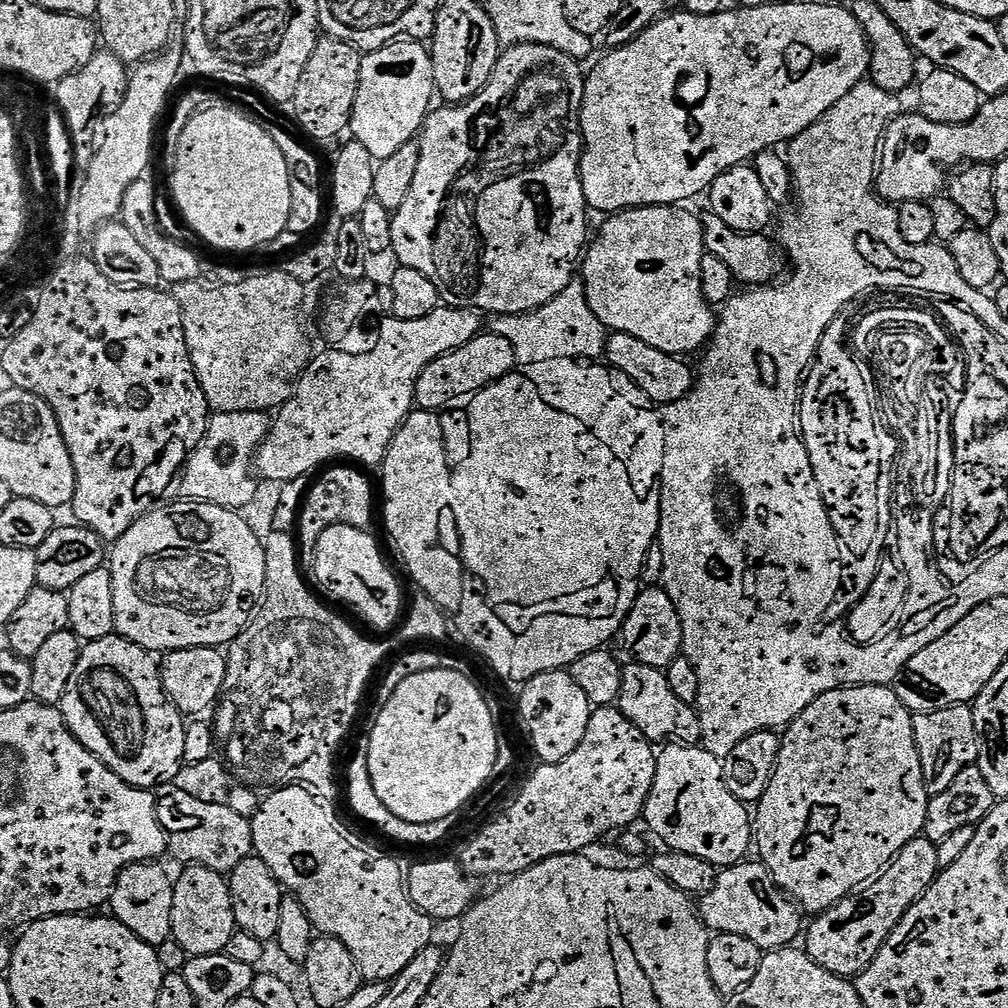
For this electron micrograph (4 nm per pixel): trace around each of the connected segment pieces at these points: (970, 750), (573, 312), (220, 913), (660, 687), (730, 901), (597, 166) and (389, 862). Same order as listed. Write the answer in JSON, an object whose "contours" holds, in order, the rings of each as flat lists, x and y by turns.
{"contours":[[[959,704,946,710,915,713,912,725,929,797,942,794,942,790,946,790,946,786,950,786,950,782,954,782,954,778,962,774,962,770,973,767,979,761,976,760,979,756,981,759,982,741,969,705]],[[580,282,566,286,558,298,546,302,546,306,538,310,524,312,521,316,501,316,491,322,491,331,514,346,516,362,520,366,535,366,538,362,551,360,595,361,605,355,610,335,598,314,590,308,587,292]],[[199,866,185,867,185,872,175,877,172,939,177,940,189,957,213,956,224,952,230,938,237,932,232,909,232,889,221,873]],[[635,662,624,668,618,707,642,730,646,739,659,742,696,742,701,739,700,717,693,705,682,702,668,681,667,671]],[[741,862,733,868,723,869,717,875,714,890,710,890,706,895,699,897,698,911,705,928,712,934,725,932,726,934,738,934,738,938,750,938,750,942,754,942,754,946,758,946,761,950,787,948,795,945,797,943,796,935,799,932,801,935,802,932,802,924,800,928,801,909,796,901,787,896,774,882,774,878,765,864,762,862,748,863]],[[774,2,770,6,758,6,757,8,745,8,737,6,736,9,725,10,714,14,713,16,699,16,698,14,690,14,683,10,677,10,676,13,665,14,651,24,650,27,641,34,635,36,629,44,621,44,613,47,613,52,608,52,584,77,584,97,582,98,582,110,580,111,580,132,584,135,584,155,580,157,580,177,582,178,582,190,584,191,584,200,588,203,589,209,593,213,604,212,603,214,615,214,617,212,626,212,629,208,658,208,661,206,680,206,685,202,684,200,692,200,695,196,703,197,711,188,714,181,716,181,722,173,730,170,739,164,748,164,755,161,756,155,759,152,766,152,775,149,776,144,781,146,787,145,798,134,802,134,802,130,806,130,814,122,818,122,826,114,826,110,830,110,830,106,834,106,834,102,846,98,846,94,850,94,850,90,854,90,854,86,861,84,863,80,869,75,870,65,872,62,872,50,868,47,868,39,864,36,862,26,856,21,856,15,853,14,847,7,839,8,836,4,780,4]],[[285,786,272,791,261,799,258,814,253,816,252,822,252,847,255,855,266,862,266,866,270,866,270,870,275,874,276,881,280,883,295,899,300,901,300,905,306,910,306,914,312,919,312,927,317,933,333,936,335,940,342,942,358,962,361,977,368,982,391,982,395,980,398,974,402,974,402,970,406,970,406,966,410,966,410,962,414,962,414,958,418,958,418,954,422,954,422,950,429,947,433,943,432,927,434,921,431,916,427,916,422,910,418,910,418,906,414,906,414,902,408,897,408,885,406,883,406,872,400,864,392,856,387,856,380,848,375,848,372,844,367,844,364,840,359,840,346,825,340,821,340,816,328,804,323,804,308,786]]]}

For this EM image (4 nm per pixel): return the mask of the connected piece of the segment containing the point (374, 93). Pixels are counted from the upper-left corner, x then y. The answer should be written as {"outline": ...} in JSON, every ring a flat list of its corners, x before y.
{"outline":[[401,38,367,53,358,78,358,98,354,102,350,136,366,146,379,162,402,150,419,137,437,95,432,53,423,43]]}

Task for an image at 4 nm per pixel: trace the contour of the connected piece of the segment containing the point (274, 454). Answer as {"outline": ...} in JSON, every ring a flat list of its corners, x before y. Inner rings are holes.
{"outline":[[451,306,438,307,434,314,426,314,426,318,388,318,380,328,380,337,377,338,376,345,369,352,324,350,326,352,317,360,316,357,309,359,307,368,295,381,291,400,286,401,275,413,268,437,264,439,254,457,259,475,264,475,268,480,280,480,279,482,297,480,300,476,308,476,312,471,315,473,323,469,329,462,343,461,340,460,343,456,348,459,345,461,355,462,360,466,383,465,392,439,403,426,404,419,414,410,416,383,426,370,426,366,430,366,430,362,442,358,447,352,466,346,475,336,481,335,480,320,481,313,474,308]]}

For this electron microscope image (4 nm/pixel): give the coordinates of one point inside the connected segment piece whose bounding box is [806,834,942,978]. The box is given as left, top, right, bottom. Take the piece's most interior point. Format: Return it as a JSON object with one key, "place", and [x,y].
{"place":[844,939]}

